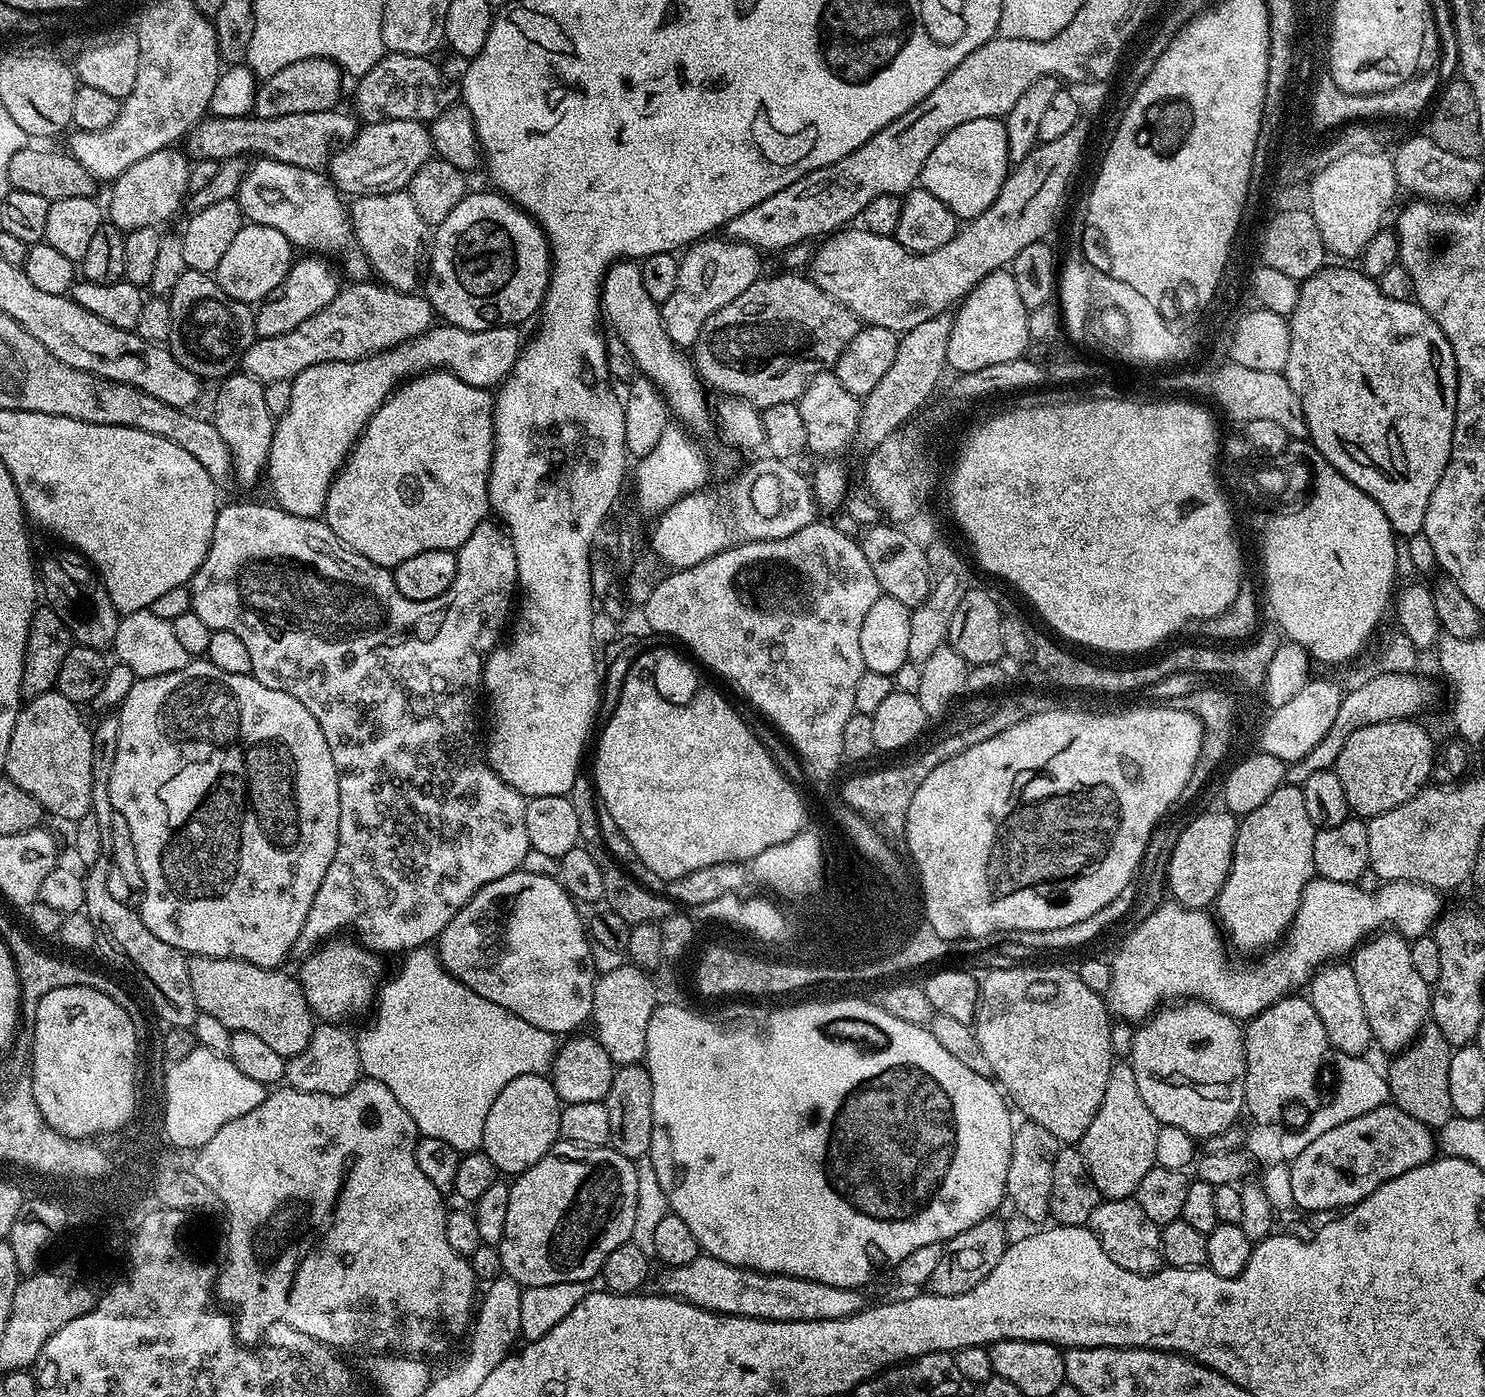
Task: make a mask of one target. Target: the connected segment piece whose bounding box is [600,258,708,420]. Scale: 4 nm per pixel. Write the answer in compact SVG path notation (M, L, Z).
M624 258L611 265L604 274L604 283L600 290L600 302L603 315L613 324L615 331L626 344L632 344L630 354L636 352L644 361L639 371L652 381L662 393L671 415L688 420L691 416L704 416L708 404L704 401L704 388L687 360L685 353L676 347L676 343L666 334L660 319L661 305L646 294L642 286L642 274L639 263Z

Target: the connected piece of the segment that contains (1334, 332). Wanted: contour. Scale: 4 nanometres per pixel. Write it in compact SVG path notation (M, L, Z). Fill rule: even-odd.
M1325 266L1300 284L1296 309L1288 320L1290 354L1283 373L1288 377L1290 386L1302 406L1302 414L1308 427L1307 439L1310 443L1320 451L1322 458L1326 458L1326 462L1330 462L1330 466L1334 466L1334 470L1341 472L1346 479L1354 482L1354 486L1358 486L1358 490L1362 490L1365 495L1374 498L1374 502L1378 502L1382 514L1386 514L1397 537L1407 538L1423 532L1428 499L1430 494L1434 494L1434 486L1438 486L1438 478L1446 470L1450 458L1456 417L1456 359L1450 342L1442 334L1434 318L1426 314L1424 308L1412 300L1386 298L1386 294L1382 294L1379 283L1373 277L1353 268Z

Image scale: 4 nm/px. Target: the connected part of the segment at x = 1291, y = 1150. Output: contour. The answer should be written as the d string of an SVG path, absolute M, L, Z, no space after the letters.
M1343 1054L1337 1055L1335 1057L1336 1060L1336 1093L1333 1094L1332 1097L1329 1098L1328 1101L1325 1102L1324 1105L1321 1106L1320 1109L1313 1111L1311 1115L1308 1117L1308 1121L1304 1126L1301 1128L1293 1128L1291 1130L1281 1130L1282 1132L1276 1132L1280 1130L1265 1130L1263 1127L1256 1126L1253 1127L1253 1132L1250 1131L1247 1133L1246 1136L1246 1146L1247 1149L1255 1156L1255 1154L1260 1157L1264 1158L1268 1164L1279 1164L1281 1162L1291 1162L1295 1160L1296 1156L1298 1154L1302 1154L1302 1150L1306 1150L1306 1146L1310 1146L1310 1142L1314 1142L1314 1138L1322 1138L1322 1134L1326 1134L1326 1130L1334 1130L1334 1126L1342 1126L1342 1122L1350 1122L1350 1118L1358 1118L1358 1114L1370 1114L1370 1110L1374 1110L1378 1106L1382 1106L1383 1104L1389 1103L1390 1097L1388 1095L1388 1076L1385 1075L1385 1073L1380 1073L1378 1069L1375 1068L1374 1065L1371 1064L1370 1061L1368 1061L1368 1058L1365 1058L1364 1056L1346 1056Z

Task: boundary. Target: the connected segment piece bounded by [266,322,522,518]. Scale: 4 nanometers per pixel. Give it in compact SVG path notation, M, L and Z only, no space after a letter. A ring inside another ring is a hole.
M444 322L439 326L428 328L418 334L414 340L388 348L385 352L376 352L373 356L363 356L360 360L346 362L322 362L299 372L292 381L290 406L286 414L275 421L272 430L272 445L266 465L266 477L272 483L275 503L284 511L295 516L316 518L324 511L328 487L332 485L340 467L348 459L349 452L368 419L384 405L385 400L392 395L398 382L405 378L419 376L433 370L453 372L462 382L479 388L495 389L512 372L516 359L522 351L522 339L515 327L489 326L482 330L466 330L454 328Z

